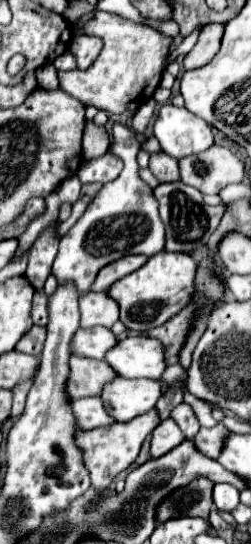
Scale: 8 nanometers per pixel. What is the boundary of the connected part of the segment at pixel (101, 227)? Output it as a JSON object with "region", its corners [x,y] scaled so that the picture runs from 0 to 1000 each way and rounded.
{"region":[[[454,222],[446,241],[470,241],[470,252],[454,252],[438,278],[494,296],[494,311],[454,333],[422,336],[398,347],[398,355],[351,377],[343,392],[239,439],[231,469],[207,487],[207,502],[231,524],[255,528],[287,520],[311,542],[351,539],[367,520],[382,517],[390,498],[422,491],[438,480],[486,476],[502,469],[502,458],[510,458],[510,469],[558,465],[582,472],[606,472],[653,458],[645,454],[653,425],[645,425],[645,403],[629,395],[629,369],[614,366],[606,347],[550,325],[542,281],[558,267],[542,259],[542,248],[470,222]]]}

